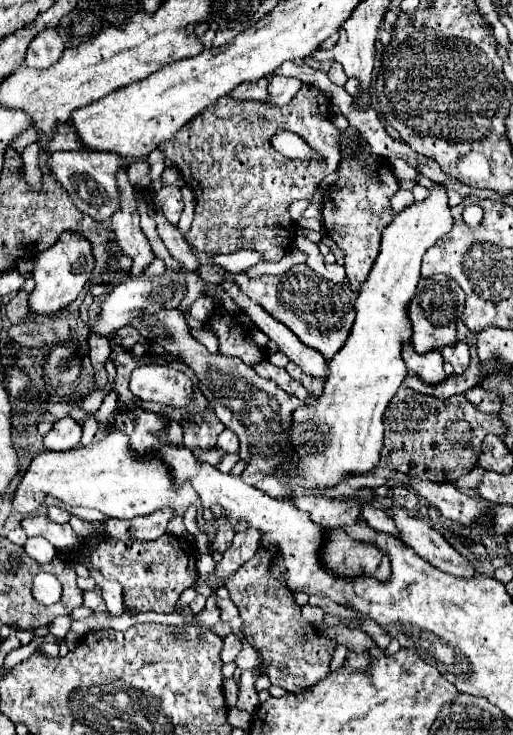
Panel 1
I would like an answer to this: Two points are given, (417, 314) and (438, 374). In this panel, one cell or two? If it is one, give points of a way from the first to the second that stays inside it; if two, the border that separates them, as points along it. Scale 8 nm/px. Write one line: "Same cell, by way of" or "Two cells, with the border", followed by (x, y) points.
Two cells, with the border (411, 343), (414, 345), (414, 350), (416, 350), (416, 352), (419, 352), (420, 354), (429, 352), (430, 350), (440, 351)

